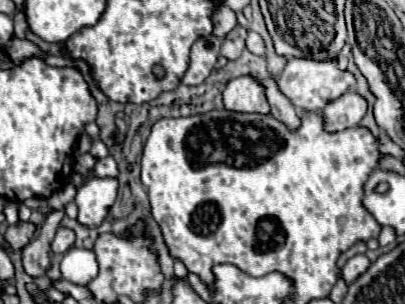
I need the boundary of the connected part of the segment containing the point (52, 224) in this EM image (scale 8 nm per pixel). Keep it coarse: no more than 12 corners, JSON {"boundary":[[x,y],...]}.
{"boundary":[[64,210],[52,212],[40,236],[22,248],[28,276],[40,278],[50,264],[50,242]]}

